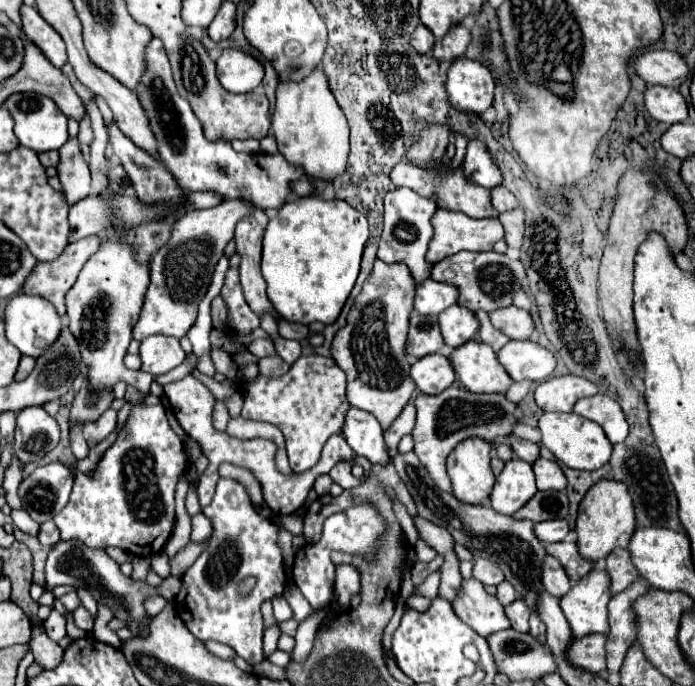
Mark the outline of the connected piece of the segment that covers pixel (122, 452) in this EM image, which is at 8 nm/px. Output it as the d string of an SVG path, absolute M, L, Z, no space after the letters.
M160 403L150 405L150 407L134 405L122 435L104 453L104 457L100 459L96 469L88 471L88 473L82 473L80 469L76 469L76 481L74 481L70 501L64 507L64 511L60 511L54 517L54 523L58 525L62 539L80 539L80 541L88 543L88 547L104 547L104 549L114 545L114 547L122 547L124 551L128 551L132 555L140 555L140 557L162 551L172 533L172 527L174 527L176 485L178 485L180 477L186 475L188 465L190 465L190 461L188 461L184 443L170 427L164 407Z

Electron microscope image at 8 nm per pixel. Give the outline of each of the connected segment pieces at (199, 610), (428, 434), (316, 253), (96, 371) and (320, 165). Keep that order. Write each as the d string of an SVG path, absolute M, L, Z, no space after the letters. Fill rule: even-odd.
M220 479L212 503L202 509L202 513L212 521L214 533L210 537L208 549L196 559L196 563L182 575L182 589L176 595L176 605L180 609L180 617L188 631L200 641L218 641L224 645L230 645L244 661L250 665L260 663L262 657L262 633L264 633L264 623L262 623L262 613L260 605L266 599L281 596L286 588L286 574L282 569L283 558L280 549L276 547L276 525L270 523L266 517L258 515L256 509L252 507L248 493L240 483L232 479ZM254 577L258 583L250 593L240 593L238 585L246 579Z
M448 387L438 395L424 395L416 397L418 419L412 431L414 437L414 453L420 463L426 467L428 475L432 477L434 485L442 491L448 491L448 475L446 475L446 457L450 451L470 437L480 437L494 445L498 437L512 435L514 425L518 423L518 405L512 403L506 395L476 395L468 389Z
M304 197L284 203L268 223L262 253L262 275L268 283L268 299L276 311L286 321L302 325L314 321L334 323L358 277L366 239L366 217L346 201Z
M114 231L102 233L102 239L104 245L100 247L98 255L92 255L92 259L86 261L72 291L66 295L66 309L70 317L68 327L74 331L80 343L82 363L88 363L88 375L92 375L92 383L96 383L96 387L112 387L116 381L126 381L140 393L150 395L152 375L130 371L122 363L132 341L132 329L144 305L150 271L132 259L132 253L126 245L114 241Z
M316 69L300 83L280 83L276 91L276 111L272 133L278 141L278 151L288 163L302 167L312 179L334 181L344 175L348 165L348 123L324 79L324 71Z

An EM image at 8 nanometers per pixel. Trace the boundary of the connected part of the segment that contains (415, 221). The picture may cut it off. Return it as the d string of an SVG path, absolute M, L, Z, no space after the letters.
M398 187L394 191L388 191L384 197L384 233L378 247L378 257L388 263L406 263L412 271L412 277L416 283L424 281L424 277L430 277L430 265L426 263L426 247L432 237L432 225L430 217L434 215L434 203L416 195L412 189Z

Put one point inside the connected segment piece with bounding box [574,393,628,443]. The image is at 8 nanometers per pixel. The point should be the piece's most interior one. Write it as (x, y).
(606, 412)

